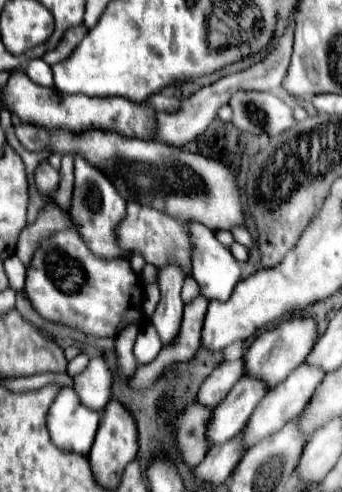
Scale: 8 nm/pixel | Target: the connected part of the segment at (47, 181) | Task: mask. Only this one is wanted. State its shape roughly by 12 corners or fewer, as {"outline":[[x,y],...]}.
{"outline":[[49,162],[35,172],[41,194],[51,194],[59,186],[59,172]]}

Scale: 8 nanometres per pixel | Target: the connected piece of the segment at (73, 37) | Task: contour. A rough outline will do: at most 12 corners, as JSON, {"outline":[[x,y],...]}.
{"outline":[[87,26],[69,28],[53,52],[43,56],[49,66],[65,58],[81,44]]}

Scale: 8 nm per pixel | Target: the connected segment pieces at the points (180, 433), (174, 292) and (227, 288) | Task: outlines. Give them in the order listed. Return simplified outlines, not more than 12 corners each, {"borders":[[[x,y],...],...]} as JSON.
{"borders":[[[191,404],[175,422],[179,452],[197,466],[211,408]],[[159,268],[161,302],[151,318],[163,344],[181,324],[181,286],[185,270]],[[185,222],[191,276],[209,300],[229,300],[239,262],[197,222]]]}

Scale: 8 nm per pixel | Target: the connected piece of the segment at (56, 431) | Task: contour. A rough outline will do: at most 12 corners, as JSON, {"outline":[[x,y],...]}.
{"outline":[[61,388],[46,424],[57,448],[89,454],[99,412]]}

